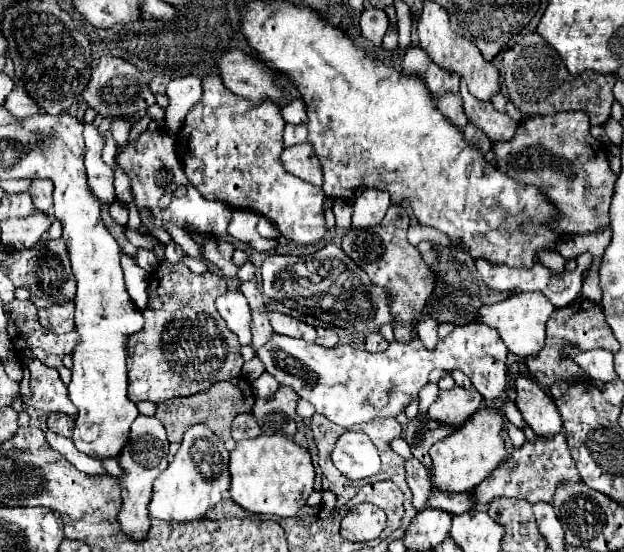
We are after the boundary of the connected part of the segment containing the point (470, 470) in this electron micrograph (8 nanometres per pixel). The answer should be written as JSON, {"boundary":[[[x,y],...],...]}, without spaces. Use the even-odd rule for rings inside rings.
{"boundary":[[[482,407],[460,429],[456,429],[452,435],[436,443],[430,449],[432,487],[440,493],[464,493],[480,485],[506,457],[506,445],[500,435],[502,429],[504,429],[502,413],[498,409]]]}

